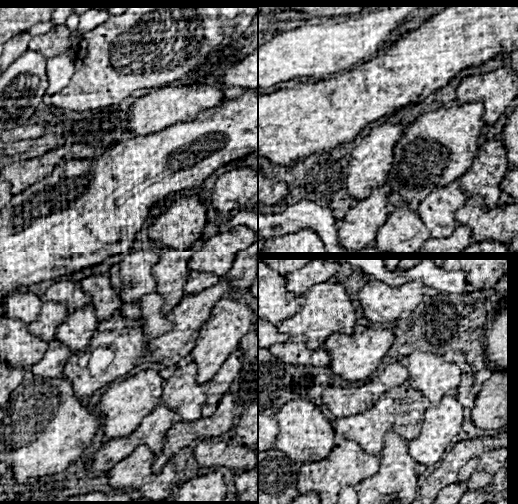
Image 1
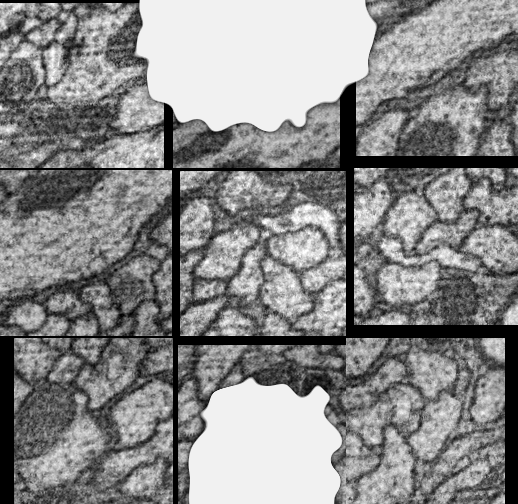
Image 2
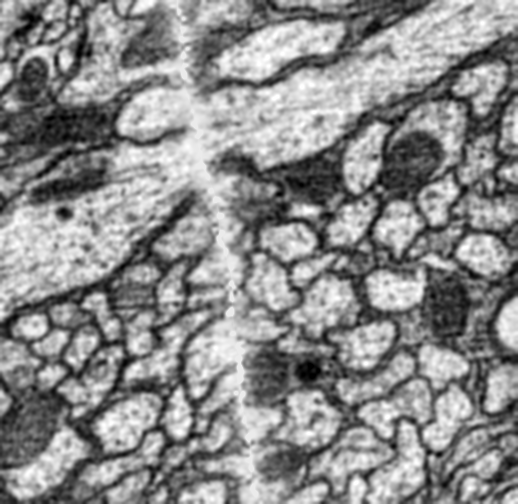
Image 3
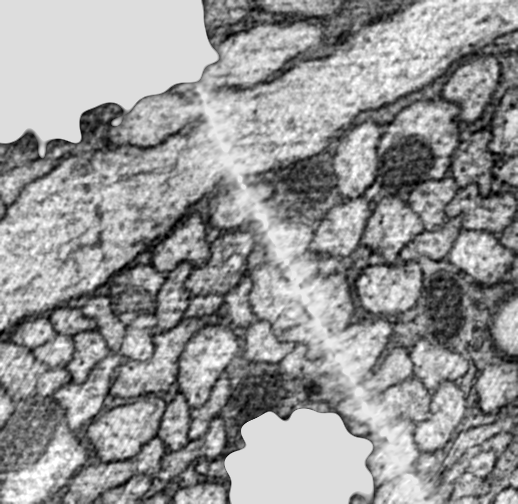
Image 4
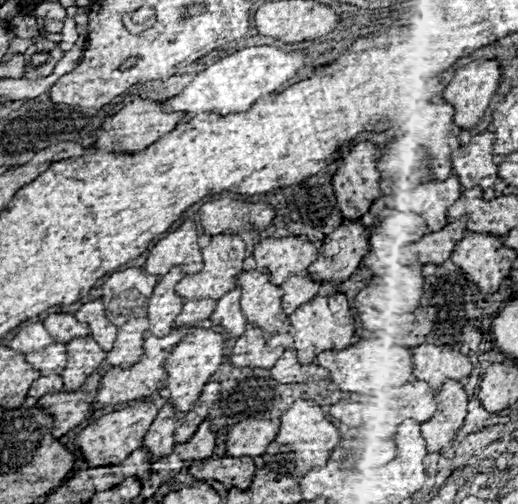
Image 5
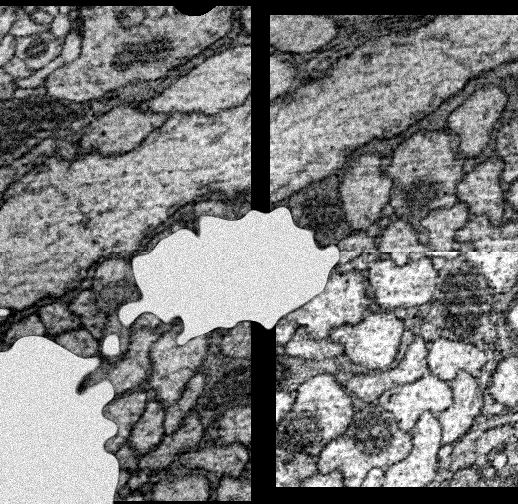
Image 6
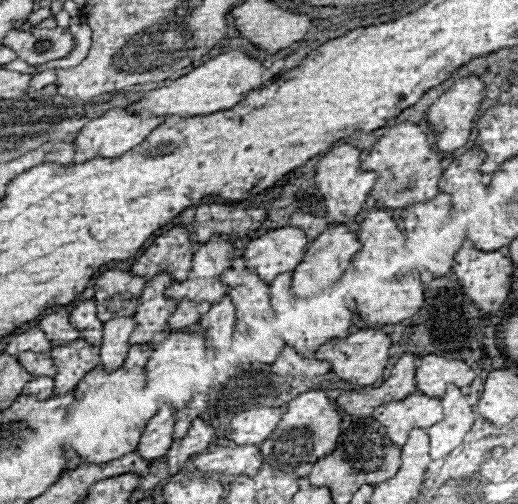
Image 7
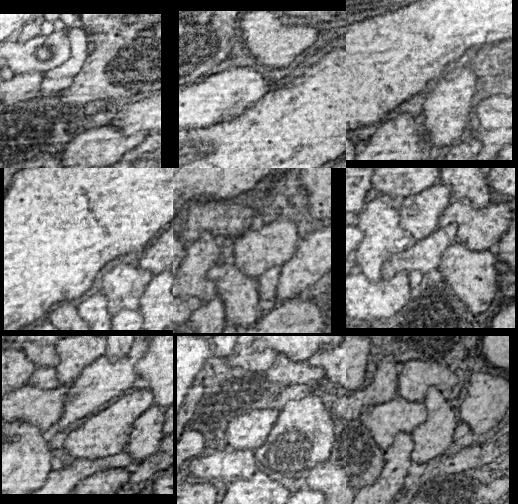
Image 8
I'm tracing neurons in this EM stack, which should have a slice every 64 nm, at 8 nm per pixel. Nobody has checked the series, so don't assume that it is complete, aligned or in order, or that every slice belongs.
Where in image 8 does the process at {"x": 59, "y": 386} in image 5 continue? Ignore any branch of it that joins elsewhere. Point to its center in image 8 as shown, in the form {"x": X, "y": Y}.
{"x": 44, "y": 379}

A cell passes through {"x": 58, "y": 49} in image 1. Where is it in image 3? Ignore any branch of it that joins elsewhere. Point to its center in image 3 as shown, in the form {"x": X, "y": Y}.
{"x": 55, "y": 33}

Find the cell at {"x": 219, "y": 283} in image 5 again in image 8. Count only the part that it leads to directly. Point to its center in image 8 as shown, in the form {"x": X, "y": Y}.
{"x": 193, "y": 282}

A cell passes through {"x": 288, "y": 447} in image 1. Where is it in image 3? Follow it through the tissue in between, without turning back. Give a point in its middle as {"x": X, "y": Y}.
{"x": 312, "y": 422}

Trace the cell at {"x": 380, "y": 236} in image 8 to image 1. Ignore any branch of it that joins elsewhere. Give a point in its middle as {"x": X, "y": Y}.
{"x": 403, "y": 234}

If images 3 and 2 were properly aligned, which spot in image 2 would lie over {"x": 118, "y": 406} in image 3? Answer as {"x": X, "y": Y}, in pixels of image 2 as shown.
{"x": 130, "y": 401}

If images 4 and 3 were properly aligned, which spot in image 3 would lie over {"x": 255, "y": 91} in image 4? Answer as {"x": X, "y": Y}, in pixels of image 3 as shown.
{"x": 258, "y": 92}

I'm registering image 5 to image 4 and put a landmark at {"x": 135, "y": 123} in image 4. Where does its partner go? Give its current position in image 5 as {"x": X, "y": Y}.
{"x": 130, "y": 123}

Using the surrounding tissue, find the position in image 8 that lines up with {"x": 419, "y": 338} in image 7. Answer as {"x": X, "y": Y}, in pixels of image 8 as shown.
{"x": 402, "y": 340}

